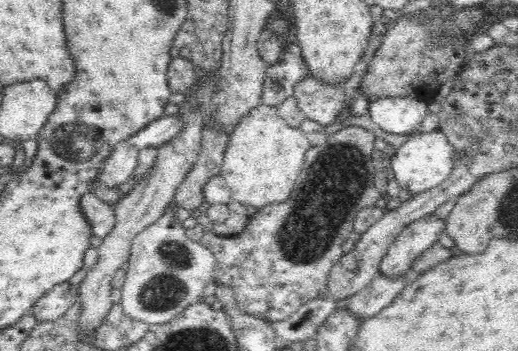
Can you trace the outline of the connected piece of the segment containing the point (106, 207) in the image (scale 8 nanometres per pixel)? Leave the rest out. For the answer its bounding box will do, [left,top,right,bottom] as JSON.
[79,191,115,239]

